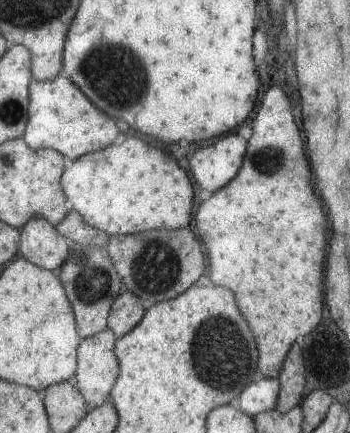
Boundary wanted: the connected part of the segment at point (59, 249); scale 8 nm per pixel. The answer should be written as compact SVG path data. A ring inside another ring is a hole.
M41 217L30 218L20 231L18 256L56 273L68 255L68 241Z

